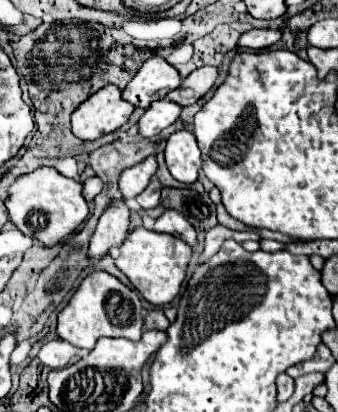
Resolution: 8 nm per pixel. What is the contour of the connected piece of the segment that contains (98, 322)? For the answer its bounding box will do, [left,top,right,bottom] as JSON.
[57,271,143,349]

